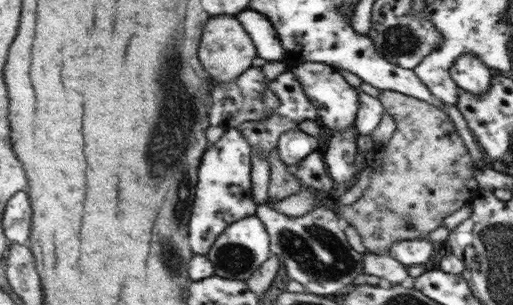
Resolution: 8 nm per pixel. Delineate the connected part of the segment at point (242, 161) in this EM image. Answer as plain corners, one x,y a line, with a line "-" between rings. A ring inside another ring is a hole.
238,127
226,128
219,142
210,145
205,153
201,184
196,185
197,200
189,222
189,243
196,255
206,255
231,223
255,215
258,206
252,189
252,147
243,131

